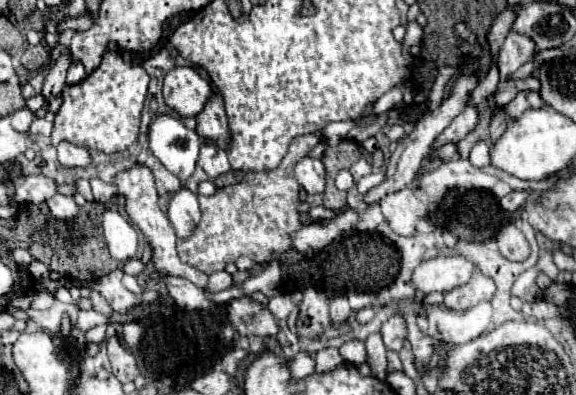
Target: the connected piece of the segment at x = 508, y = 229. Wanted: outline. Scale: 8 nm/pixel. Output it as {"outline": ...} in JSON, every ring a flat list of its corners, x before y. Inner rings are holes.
{"outline":[[514,224,504,226,498,232,496,242,498,242,498,248,504,254,504,258,508,258,512,262,524,262,530,256,528,240,526,240,526,236]]}

